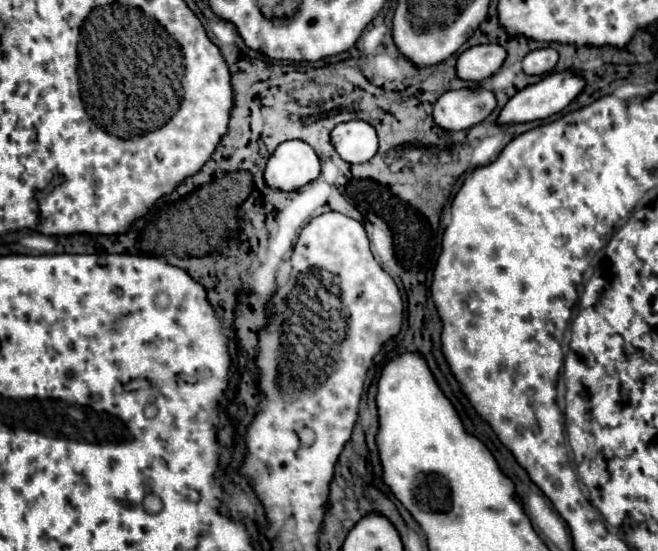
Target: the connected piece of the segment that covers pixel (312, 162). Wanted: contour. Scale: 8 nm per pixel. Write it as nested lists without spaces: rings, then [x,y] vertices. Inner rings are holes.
[[[283,141],[269,157],[263,177],[273,189],[295,191],[319,177],[319,157],[305,141]]]

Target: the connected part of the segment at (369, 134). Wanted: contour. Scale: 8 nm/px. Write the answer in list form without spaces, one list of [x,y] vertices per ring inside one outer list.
[[[353,119],[337,125],[331,131],[331,143],[343,161],[365,163],[377,153],[379,137],[371,123]]]

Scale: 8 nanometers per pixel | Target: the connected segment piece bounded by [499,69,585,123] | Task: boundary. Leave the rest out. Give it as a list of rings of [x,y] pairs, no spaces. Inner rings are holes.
[[[565,69],[547,75],[535,85],[529,85],[521,89],[515,97],[509,99],[509,103],[501,109],[499,123],[527,123],[527,121],[537,121],[537,119],[547,119],[559,111],[563,111],[585,87],[585,79],[575,71],[575,69]]]

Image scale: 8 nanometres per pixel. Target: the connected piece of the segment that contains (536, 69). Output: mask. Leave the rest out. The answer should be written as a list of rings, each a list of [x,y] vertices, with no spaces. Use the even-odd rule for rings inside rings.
[[[553,47],[535,49],[523,59],[523,71],[529,75],[543,75],[553,71],[557,61],[559,61],[559,53]]]

